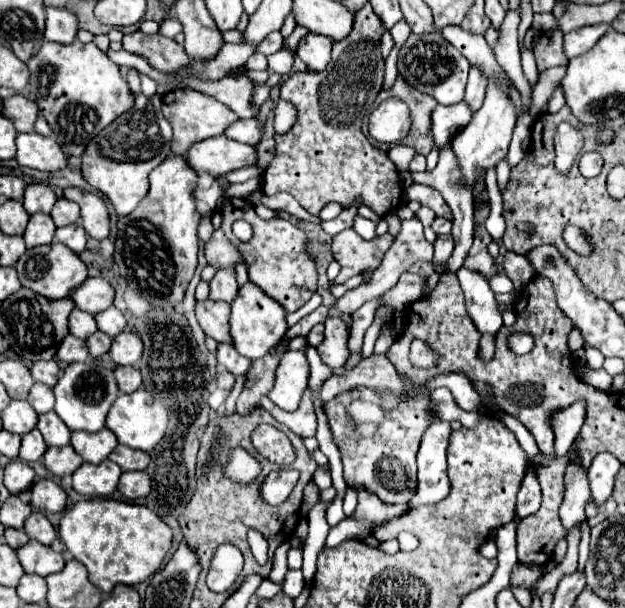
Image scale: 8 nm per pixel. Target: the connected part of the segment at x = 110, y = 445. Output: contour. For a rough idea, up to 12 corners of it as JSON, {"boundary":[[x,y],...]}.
{"boundary":[[72,432],[72,448],[100,464],[118,446],[116,434]]}

